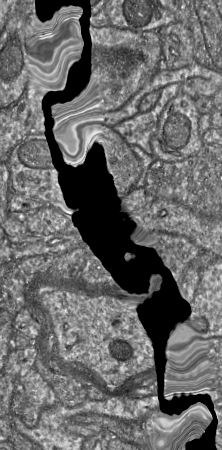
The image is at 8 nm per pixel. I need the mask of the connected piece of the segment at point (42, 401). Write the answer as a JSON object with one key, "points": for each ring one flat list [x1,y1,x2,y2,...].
{"points":[[35,367,22,374,17,383,26,397,22,419,26,426,33,428,38,424,41,412,59,402,58,397]]}

